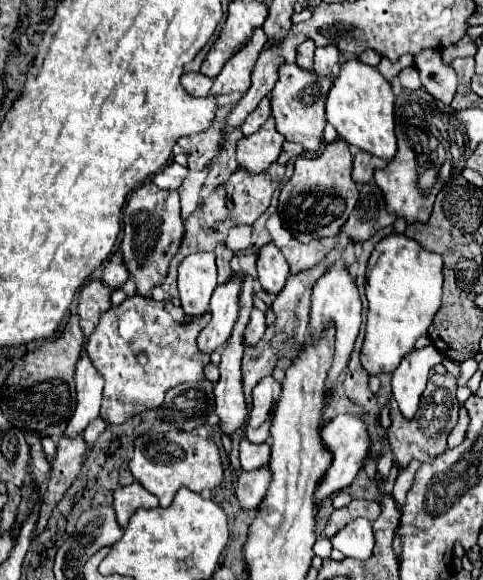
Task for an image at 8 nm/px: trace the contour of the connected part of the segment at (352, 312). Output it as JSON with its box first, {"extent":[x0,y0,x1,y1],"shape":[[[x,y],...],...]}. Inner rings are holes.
{"extent":[310,265,362,395],"shape":[[[332,265],[332,269],[322,279],[318,279],[318,283],[314,285],[312,311],[310,311],[310,335],[312,335],[312,339],[318,339],[318,335],[328,325],[332,325],[336,329],[336,353],[334,353],[334,365],[332,365],[328,379],[326,379],[326,395],[330,395],[334,391],[338,375],[344,371],[344,367],[350,359],[350,353],[354,349],[354,341],[358,337],[360,323],[362,323],[360,311],[362,311],[362,303],[360,303],[360,295],[358,295],[358,289],[356,289],[356,283],[354,283],[350,271],[342,265]]]}

